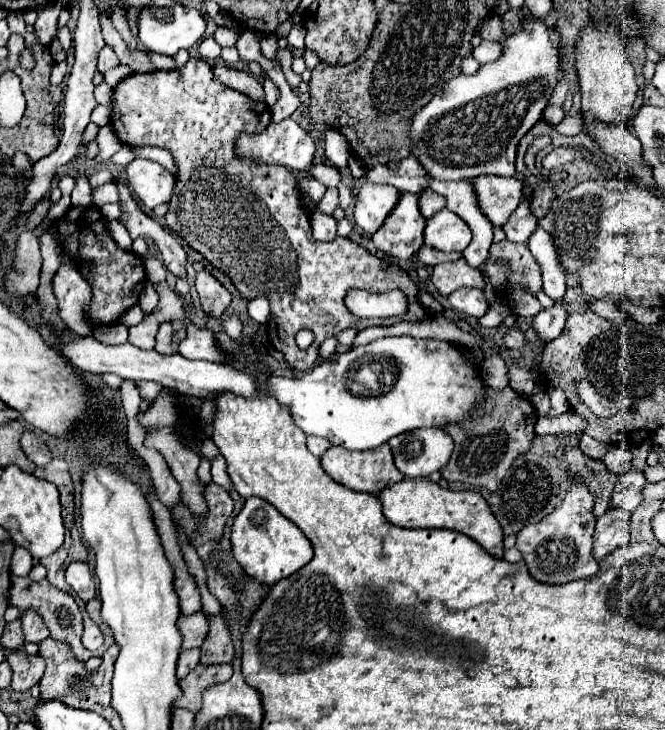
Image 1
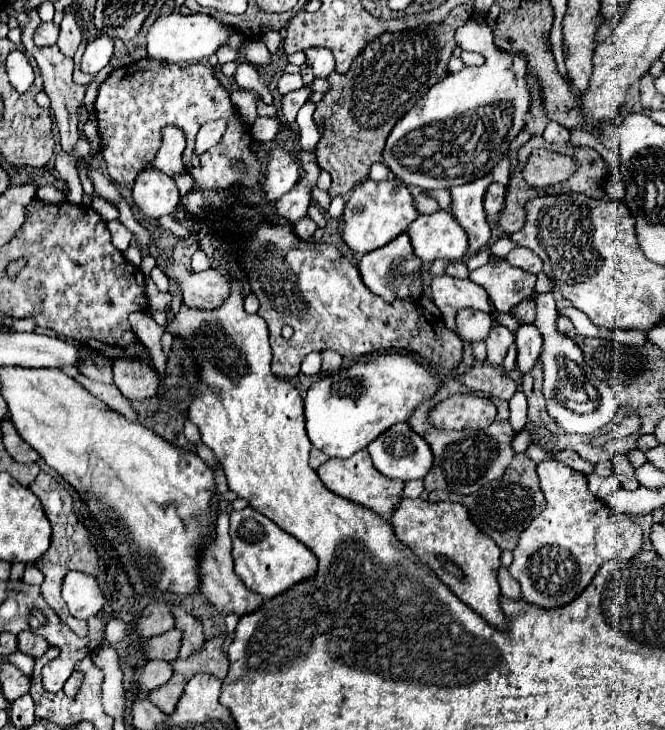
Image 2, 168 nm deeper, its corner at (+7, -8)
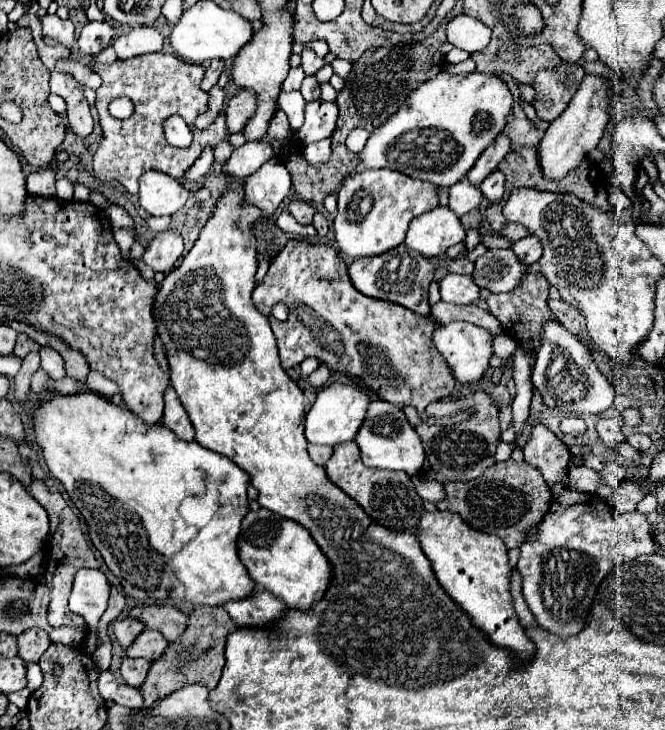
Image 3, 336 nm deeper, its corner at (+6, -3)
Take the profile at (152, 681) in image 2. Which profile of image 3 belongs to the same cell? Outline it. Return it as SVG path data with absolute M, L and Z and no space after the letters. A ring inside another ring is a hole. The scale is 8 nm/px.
M125 658L119 672L121 672L121 678L133 686L133 688L139 688L141 682L145 680L147 672L149 672L149 666L151 662L145 660L145 658Z

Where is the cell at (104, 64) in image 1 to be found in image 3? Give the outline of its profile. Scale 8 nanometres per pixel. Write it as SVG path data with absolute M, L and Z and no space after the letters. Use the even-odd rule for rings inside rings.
M87 20L79 34L79 50L87 56L99 54L103 48L111 46L115 40L115 26L111 20L103 22L91 22Z

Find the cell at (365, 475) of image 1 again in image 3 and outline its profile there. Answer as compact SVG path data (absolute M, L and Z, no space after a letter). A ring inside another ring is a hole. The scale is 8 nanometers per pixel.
M345 442L341 446L335 446L333 456L325 464L325 470L329 480L337 484L347 496L351 496L375 524L385 526L389 530L409 530L409 532L417 528L425 508L423 500L415 492L411 478L405 472L389 472L363 466L355 442Z

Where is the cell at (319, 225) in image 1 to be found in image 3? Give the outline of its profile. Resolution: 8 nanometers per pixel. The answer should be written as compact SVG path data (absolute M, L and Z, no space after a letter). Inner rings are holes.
M291 200L289 202L289 212L299 224L311 224L315 208L313 208L313 204L303 202L303 200Z

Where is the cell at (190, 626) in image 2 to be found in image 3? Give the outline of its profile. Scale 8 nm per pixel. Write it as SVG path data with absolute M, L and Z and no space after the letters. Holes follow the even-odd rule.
M159 604L135 606L129 610L129 616L141 620L145 624L145 628L159 630L169 642L177 640L183 634L183 630L187 628L187 616L169 604L165 604L165 606L159 606Z

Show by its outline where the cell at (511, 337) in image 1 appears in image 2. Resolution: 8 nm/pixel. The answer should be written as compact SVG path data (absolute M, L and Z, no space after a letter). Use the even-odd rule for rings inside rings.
M494 325L486 337L488 347L488 363L502 365L508 347L514 343L514 335L504 325Z

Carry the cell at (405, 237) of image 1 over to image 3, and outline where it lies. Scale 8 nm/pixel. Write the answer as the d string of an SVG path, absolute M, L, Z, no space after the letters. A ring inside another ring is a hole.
M401 244L395 250L389 250L381 256L355 260L353 264L347 266L347 270L349 270L349 280L361 294L373 296L377 300L395 302L413 310L415 314L429 316L429 308L431 308L429 306L429 282L433 280L433 266L419 252L409 250Z

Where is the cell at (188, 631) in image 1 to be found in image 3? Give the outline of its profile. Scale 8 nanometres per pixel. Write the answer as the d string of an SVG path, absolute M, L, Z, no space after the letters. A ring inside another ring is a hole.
M143 630L135 642L127 648L129 658L159 658L161 652L167 648L167 640L157 630Z

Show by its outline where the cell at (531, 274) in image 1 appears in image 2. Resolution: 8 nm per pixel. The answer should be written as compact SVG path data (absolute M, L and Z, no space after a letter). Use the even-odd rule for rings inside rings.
M516 247L510 251L510 255L506 257L508 263L512 263L512 267L520 267L528 273L540 273L542 271L542 261L534 255L534 251L526 249L526 247Z

